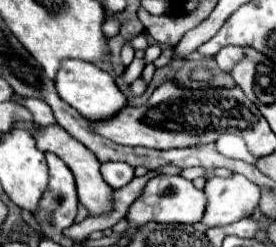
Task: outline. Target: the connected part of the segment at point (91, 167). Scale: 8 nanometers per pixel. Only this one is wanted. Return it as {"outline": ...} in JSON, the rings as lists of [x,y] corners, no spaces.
{"outline":[[[57,125],[41,127],[41,129],[33,131],[33,135],[35,135],[37,147],[41,151],[53,151],[71,169],[71,173],[75,175],[75,183],[77,183],[79,203],[89,211],[89,215],[105,215],[113,209],[113,189],[101,177],[99,159],[93,159],[93,155],[89,155],[89,151],[85,151],[85,147],[81,147],[81,143],[77,143],[77,139],[73,139],[71,135],[65,135],[65,131],[61,131],[61,127],[57,127]]]}

